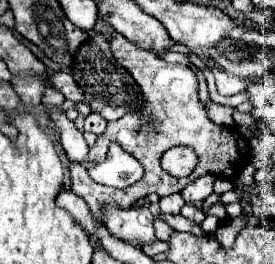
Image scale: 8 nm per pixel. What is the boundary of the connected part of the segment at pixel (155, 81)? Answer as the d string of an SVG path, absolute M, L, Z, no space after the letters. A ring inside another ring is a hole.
M115 34L111 38L111 52L113 52L115 60L139 84L139 88L143 92L143 108L139 108L137 112L125 114L123 118L119 118L115 122L109 122L107 130L97 138L95 146L89 148L89 160L103 162L105 156L107 156L109 144L117 142L125 152L129 152L137 162L141 162L141 166L145 168L145 174L137 184L131 184L129 188L119 190L119 188L93 182L87 176L83 164L73 164L71 162L69 164L71 189L89 204L89 210L91 210L93 218L99 224L103 224L103 212L109 206L129 208L139 198L145 198L151 192L155 192L159 196L169 196L169 194L181 192L187 184L195 182L197 178L201 178L205 174L211 174L211 176L217 176L217 178L227 178L227 180L235 182L239 172L247 164L253 162L251 146L241 136L241 132L237 128L219 126L207 116L207 112L205 112L205 108L199 100L199 82L197 82L195 72L189 66L169 64L169 62L157 58L153 52L145 52L143 48L137 48L129 40L125 40L121 34ZM173 146L189 146L197 154L199 162L187 178L175 178L159 166L161 154L167 148L173 148Z

